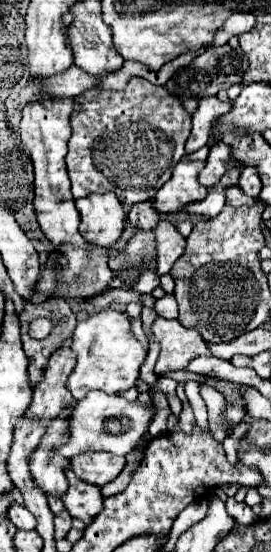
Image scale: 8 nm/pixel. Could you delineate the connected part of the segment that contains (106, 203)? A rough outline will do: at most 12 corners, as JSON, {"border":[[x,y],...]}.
{"border":[[113,191],[75,199],[85,241],[109,247],[125,227]]}

